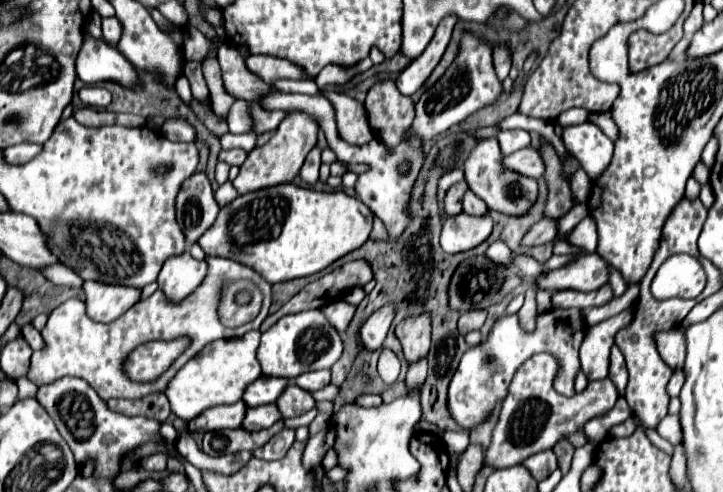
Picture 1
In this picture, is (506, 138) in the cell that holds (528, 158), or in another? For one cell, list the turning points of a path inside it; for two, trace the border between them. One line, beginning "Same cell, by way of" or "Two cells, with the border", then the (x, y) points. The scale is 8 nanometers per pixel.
Two cells, with the border (503, 156), (509, 156), (510, 154), (517, 152), (518, 150), (531, 147)

